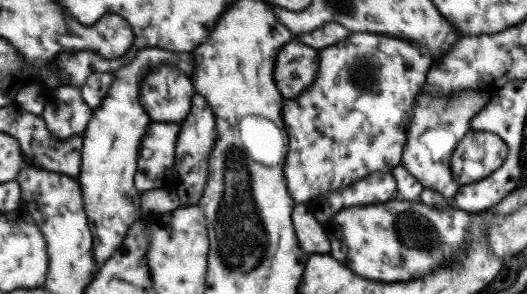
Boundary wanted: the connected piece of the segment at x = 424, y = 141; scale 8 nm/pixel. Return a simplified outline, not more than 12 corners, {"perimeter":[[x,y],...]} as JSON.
{"perimeter":[[491,90],[418,93],[400,165],[449,201],[452,149]]}

